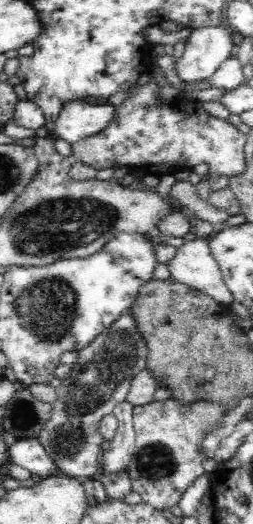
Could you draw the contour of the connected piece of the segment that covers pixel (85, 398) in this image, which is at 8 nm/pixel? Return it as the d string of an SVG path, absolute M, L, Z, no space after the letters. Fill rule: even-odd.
M128 308L78 354L70 375L56 387L58 399L52 403L52 413L46 425L35 437L54 458L60 475L83 481L92 480L101 465L103 450L100 443L104 438L99 430L100 420L113 413L116 405L126 399L132 379L146 369L148 347Z

